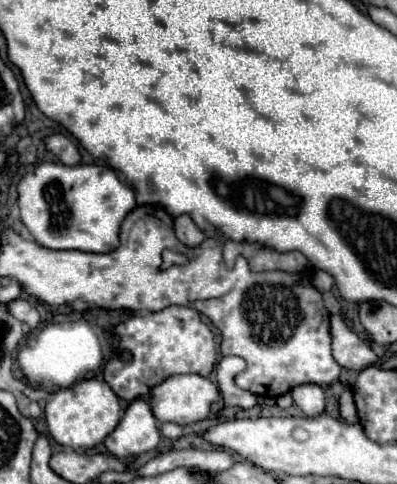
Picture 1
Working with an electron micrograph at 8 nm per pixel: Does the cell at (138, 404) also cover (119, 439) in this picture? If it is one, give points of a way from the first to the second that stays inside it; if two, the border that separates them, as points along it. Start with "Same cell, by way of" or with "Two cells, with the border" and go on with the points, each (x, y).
Same cell, by way of (131, 417)

